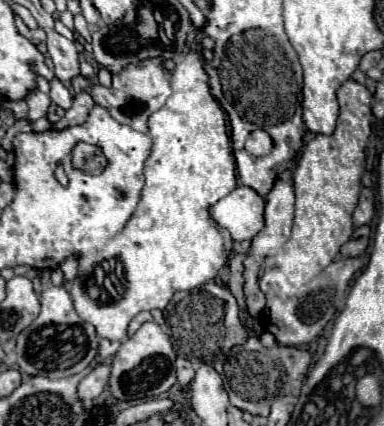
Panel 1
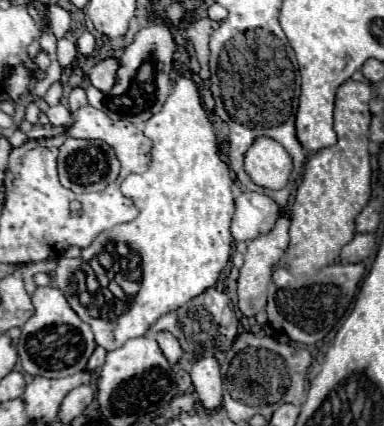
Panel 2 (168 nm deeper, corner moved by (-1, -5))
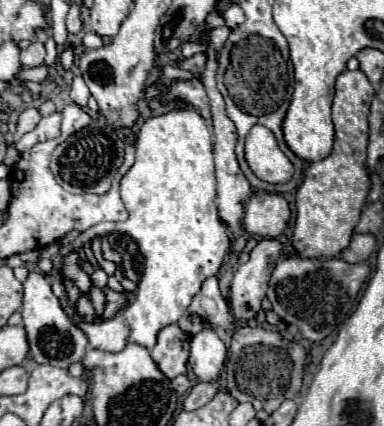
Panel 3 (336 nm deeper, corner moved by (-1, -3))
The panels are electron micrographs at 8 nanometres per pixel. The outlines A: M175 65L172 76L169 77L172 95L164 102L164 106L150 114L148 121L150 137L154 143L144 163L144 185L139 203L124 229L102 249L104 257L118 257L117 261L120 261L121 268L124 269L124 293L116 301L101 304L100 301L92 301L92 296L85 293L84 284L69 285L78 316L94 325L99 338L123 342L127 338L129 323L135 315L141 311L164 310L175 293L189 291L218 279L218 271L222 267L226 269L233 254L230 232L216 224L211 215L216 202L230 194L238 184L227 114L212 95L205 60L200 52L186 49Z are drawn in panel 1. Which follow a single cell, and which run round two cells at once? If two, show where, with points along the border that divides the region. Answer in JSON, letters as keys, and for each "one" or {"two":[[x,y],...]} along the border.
{"A":"one"}

